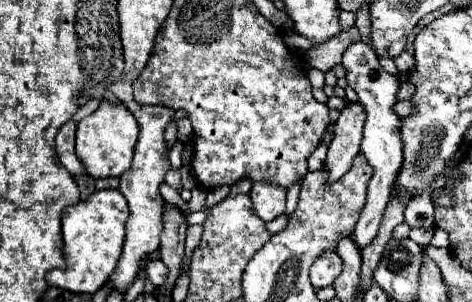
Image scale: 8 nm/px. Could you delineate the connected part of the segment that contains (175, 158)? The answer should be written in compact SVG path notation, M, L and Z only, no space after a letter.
M177 139L172 150L168 153L171 169L173 170L177 170L182 166L181 151L183 147L184 144Z

